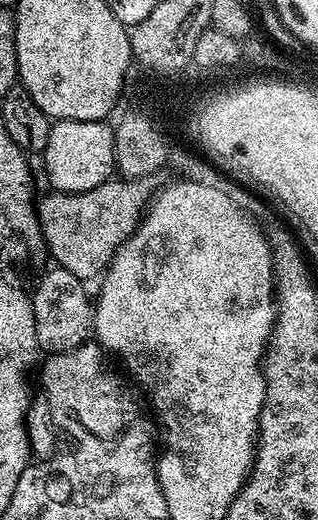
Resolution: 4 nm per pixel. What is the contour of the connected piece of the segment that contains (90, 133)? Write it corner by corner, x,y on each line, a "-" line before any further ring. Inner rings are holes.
54,121
50,126
50,134
48,135
48,143
44,150
44,158
46,157
46,177
51,181
53,188
59,193
83,193
84,191
92,191
92,187
100,187
105,181
111,180
112,174
115,172
114,167
114,130
106,121

